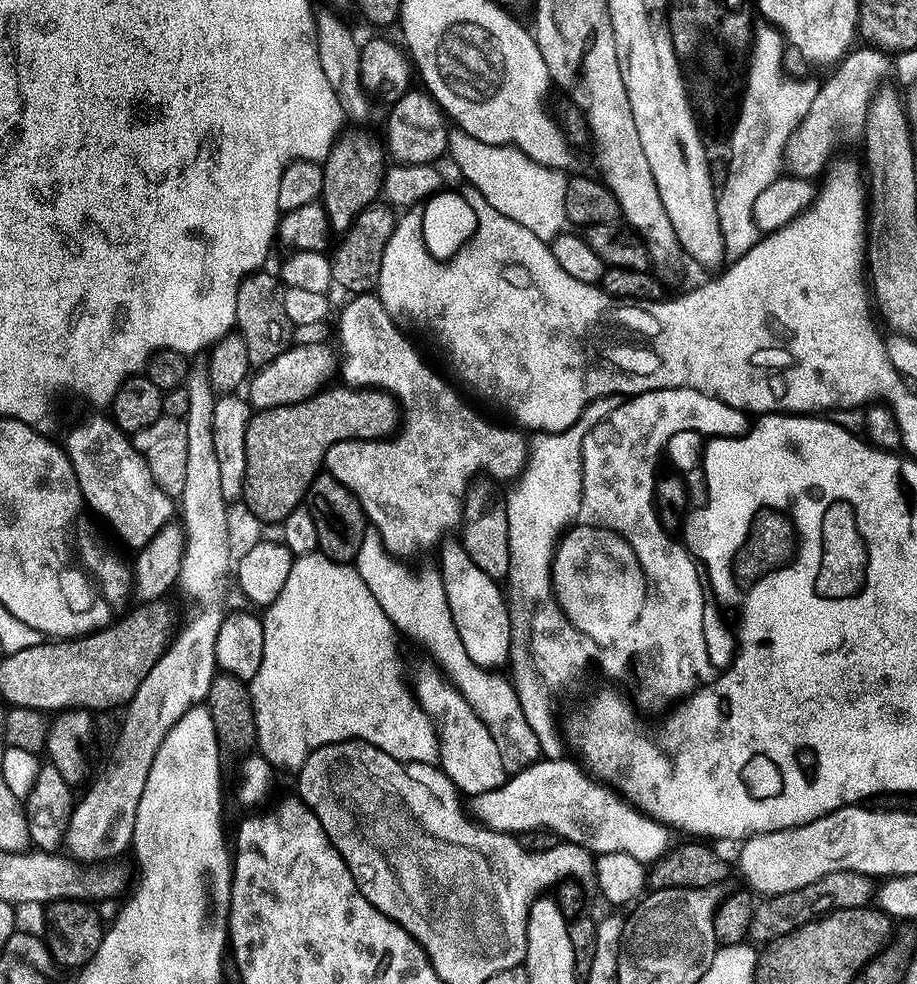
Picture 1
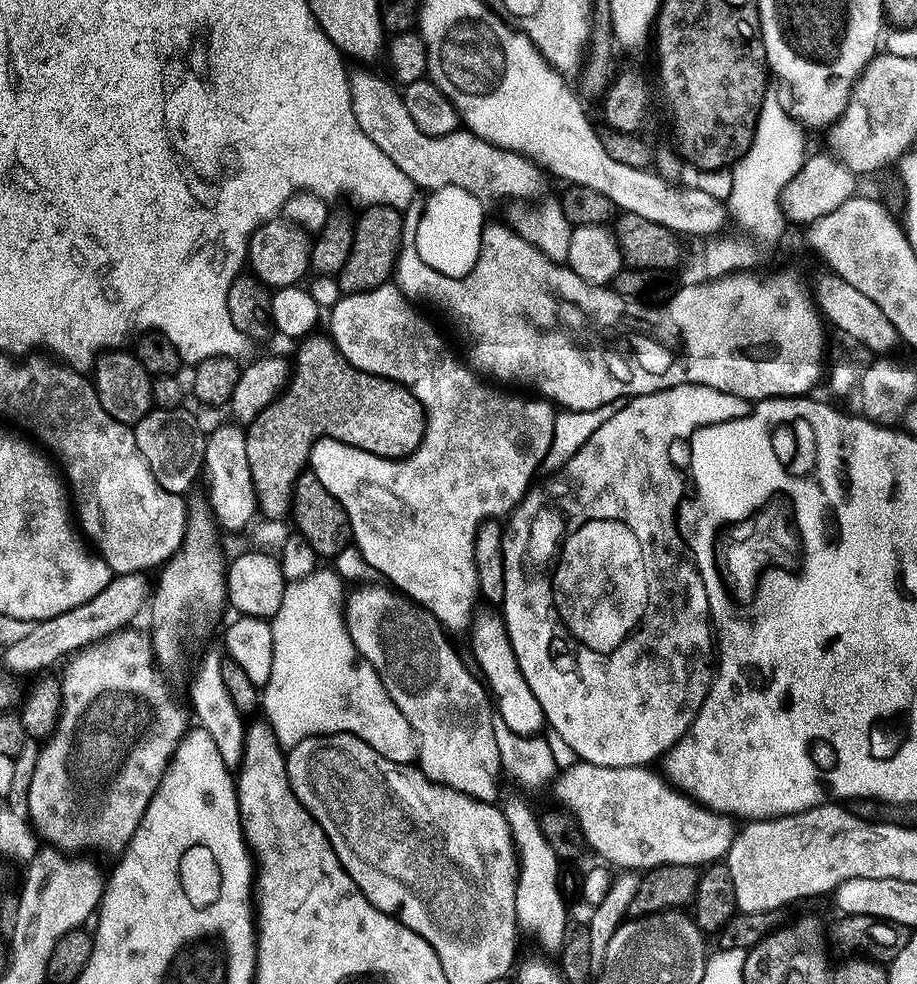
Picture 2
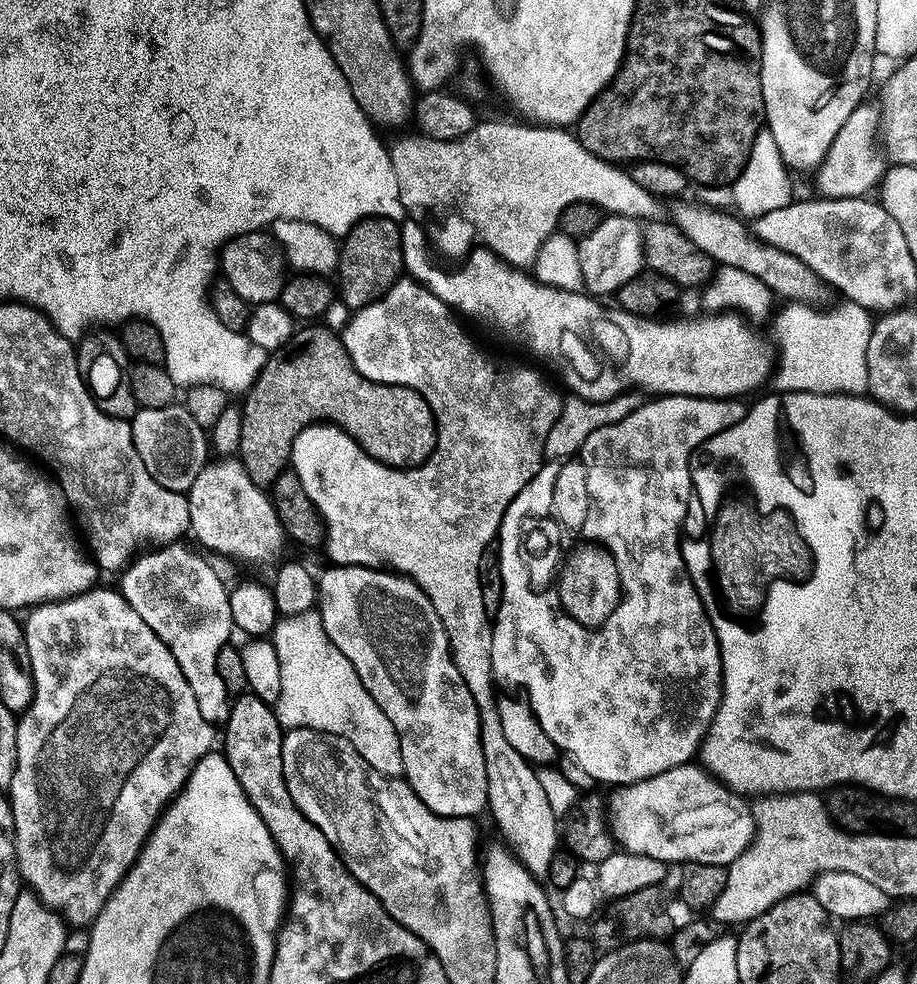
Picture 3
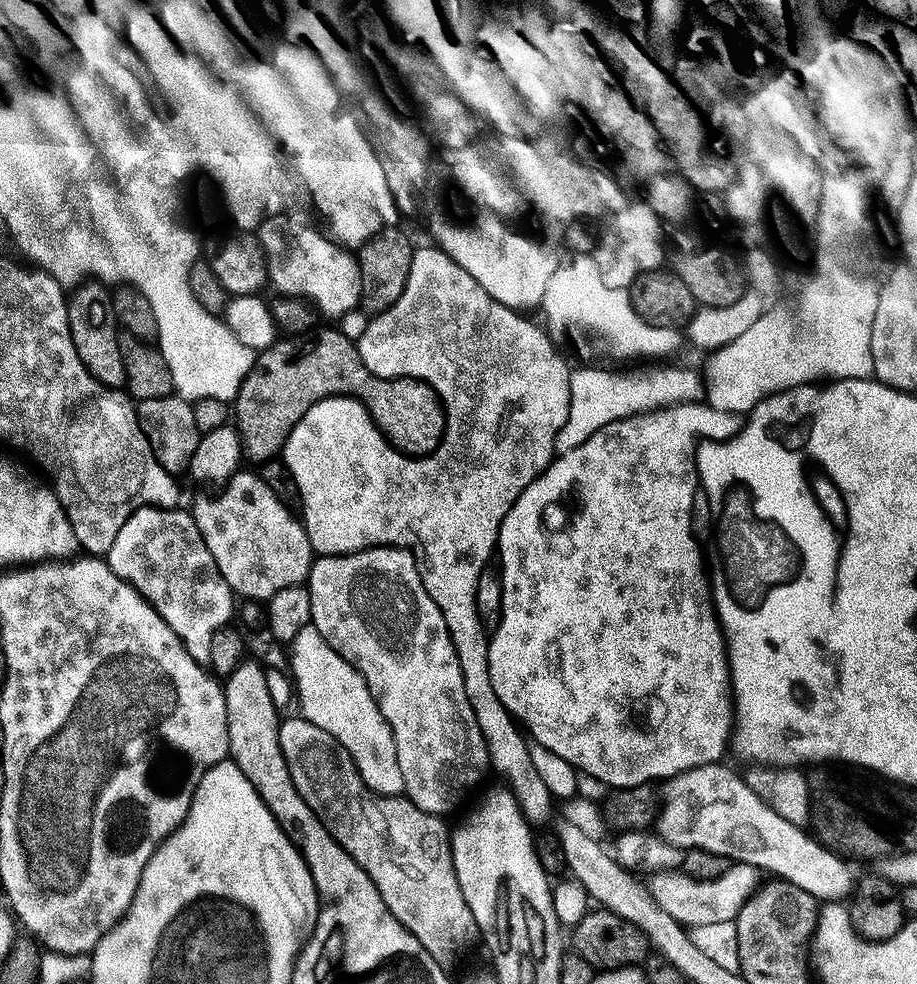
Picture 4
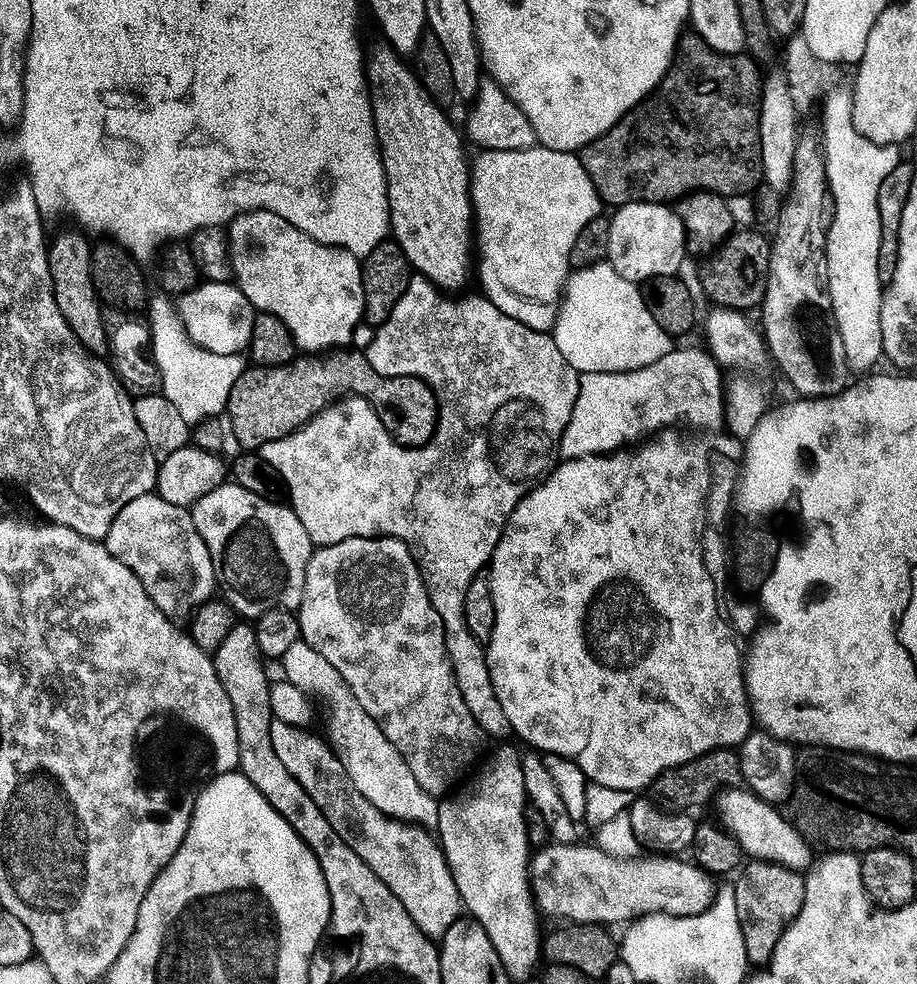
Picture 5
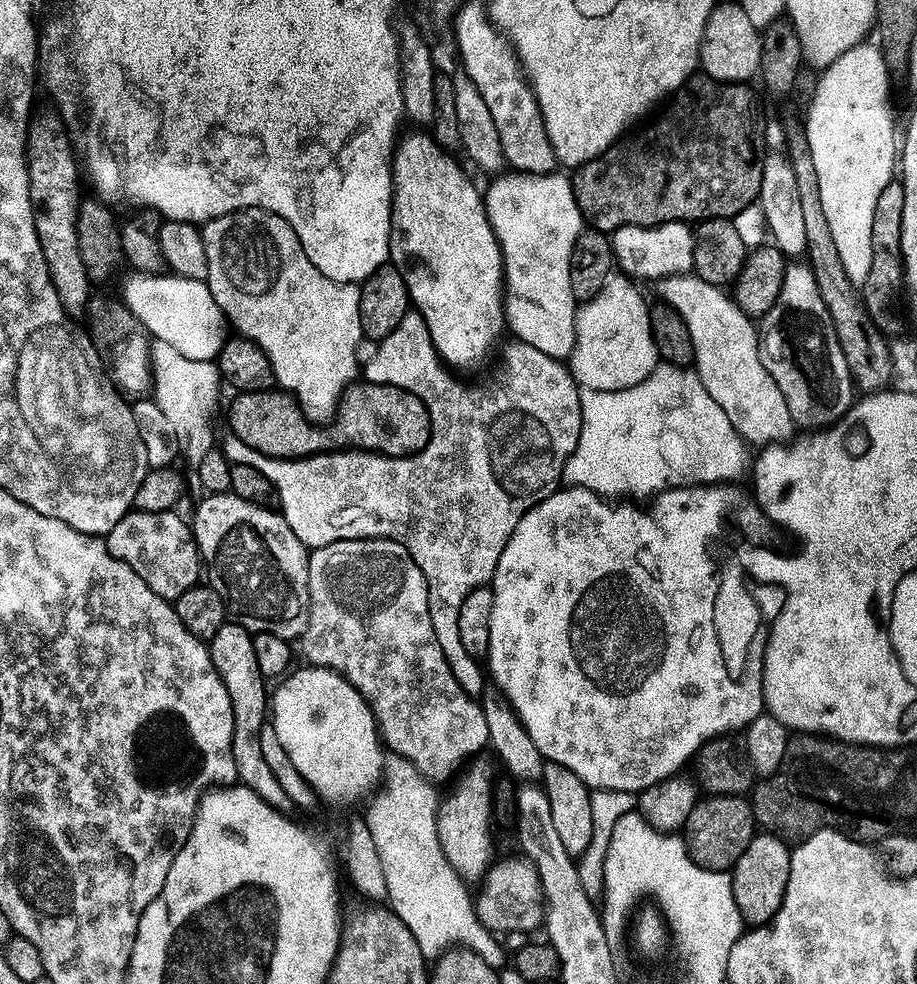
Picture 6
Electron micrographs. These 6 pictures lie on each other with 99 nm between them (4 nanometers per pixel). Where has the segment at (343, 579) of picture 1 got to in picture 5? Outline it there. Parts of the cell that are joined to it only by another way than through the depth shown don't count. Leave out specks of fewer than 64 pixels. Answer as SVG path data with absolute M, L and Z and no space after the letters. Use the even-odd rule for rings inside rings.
M298 639L282 658L288 684L303 689L313 697L320 696L324 708L328 711L328 732L326 739L332 745L336 757L342 762L350 782L380 812L392 816L395 820L411 822L417 826L432 826L436 822L437 797L422 790L410 774L410 766L398 750L382 734L378 722L362 710L358 698L354 696L348 683L330 666L330 662L311 648L304 639Z

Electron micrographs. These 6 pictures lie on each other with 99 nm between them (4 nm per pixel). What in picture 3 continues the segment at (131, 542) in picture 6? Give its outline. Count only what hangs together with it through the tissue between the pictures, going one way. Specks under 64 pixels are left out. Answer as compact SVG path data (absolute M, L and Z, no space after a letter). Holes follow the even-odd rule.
M184 542L153 548L156 549L145 556L137 555L119 573L118 590L174 654L182 674L186 674L186 682L190 682L190 690L194 690L194 702L198 702L202 718L210 725L223 725L228 719L230 693L218 678L216 659L218 650L233 639L229 585L224 585L219 574Z

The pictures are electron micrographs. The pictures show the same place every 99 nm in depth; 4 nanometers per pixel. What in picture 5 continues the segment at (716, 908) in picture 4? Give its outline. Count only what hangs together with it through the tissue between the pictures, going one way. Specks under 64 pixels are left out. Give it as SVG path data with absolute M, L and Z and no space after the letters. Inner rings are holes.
M555 842L548 843L549 845L536 851L529 857L528 874L529 874L529 888L532 892L533 903L537 907L537 911L541 915L558 916L560 918L566 918L565 921L574 924L599 924L603 926L611 926L610 924L627 923L635 917L647 914L647 912L665 912L668 915L674 916L686 916L697 915L700 912L704 912L705 909L712 904L712 898L714 895L714 887L709 877L704 873L701 868L696 867L695 864L689 862L684 858L673 858L668 854L658 854L655 856L648 856L644 859L642 856L635 857L618 857L610 854L606 854L595 844L583 844L583 842L577 842L575 844L557 844Z

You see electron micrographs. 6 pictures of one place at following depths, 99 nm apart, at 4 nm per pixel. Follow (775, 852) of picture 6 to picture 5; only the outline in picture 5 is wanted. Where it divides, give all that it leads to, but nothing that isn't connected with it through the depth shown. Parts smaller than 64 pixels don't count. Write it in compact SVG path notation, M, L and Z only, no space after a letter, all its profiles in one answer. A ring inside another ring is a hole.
M749 859L739 869L736 878L736 885L731 891L734 894L734 906L738 910L738 926L742 930L742 942L746 946L749 965L767 965L784 927L796 917L802 906L804 876L794 868L771 864L768 860Z

